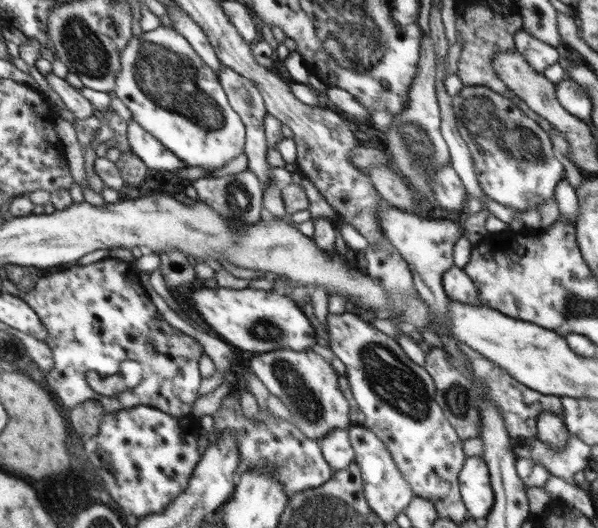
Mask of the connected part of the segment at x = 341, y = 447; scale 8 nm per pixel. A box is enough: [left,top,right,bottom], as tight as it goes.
[322,428,355,471]

